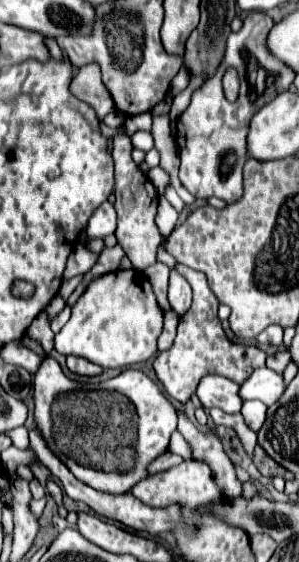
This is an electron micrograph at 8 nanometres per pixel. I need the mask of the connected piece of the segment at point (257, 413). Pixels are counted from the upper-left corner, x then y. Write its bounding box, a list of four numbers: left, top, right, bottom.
[241,401,267,431]

